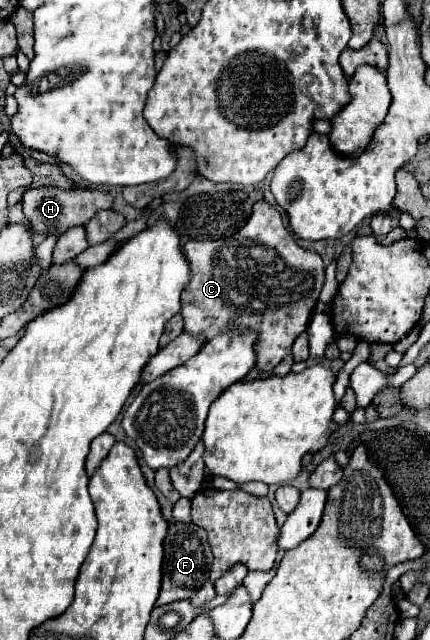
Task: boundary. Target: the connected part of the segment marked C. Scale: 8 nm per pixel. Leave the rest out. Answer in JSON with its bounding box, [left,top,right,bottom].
[182,201,324,371]

